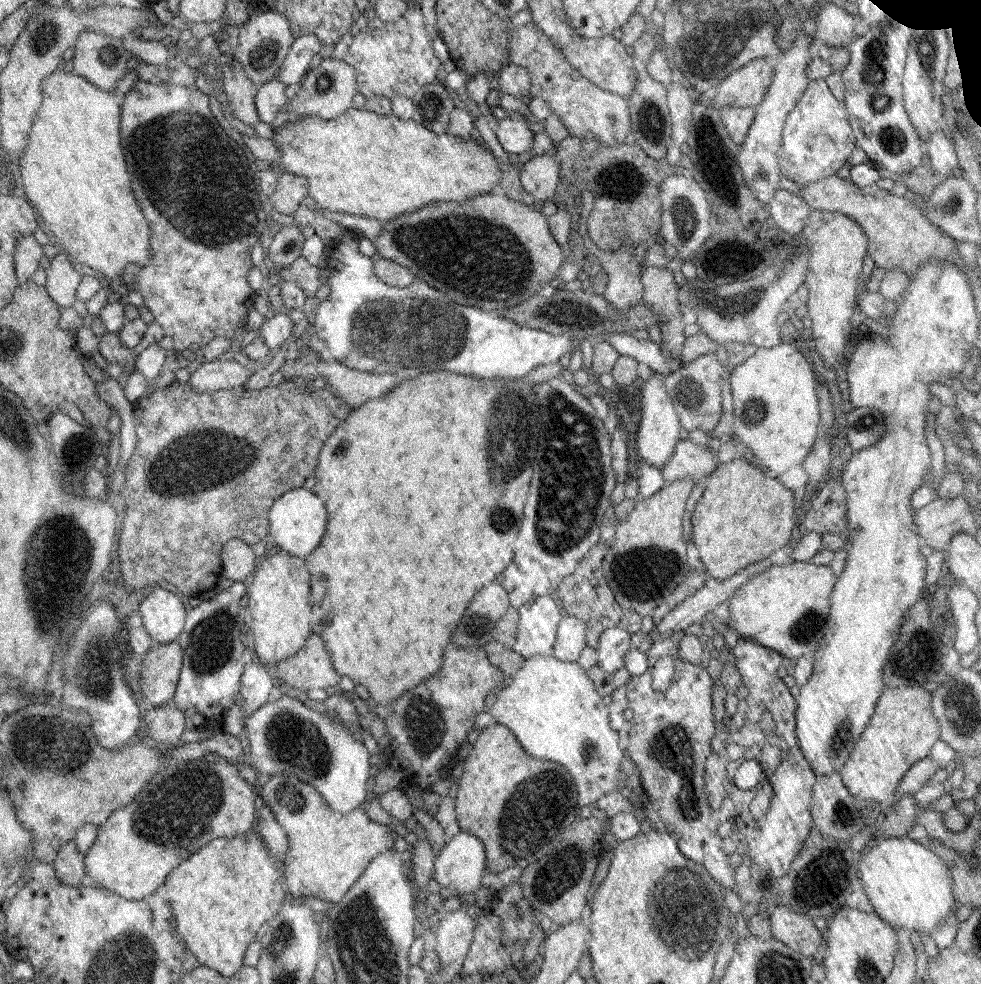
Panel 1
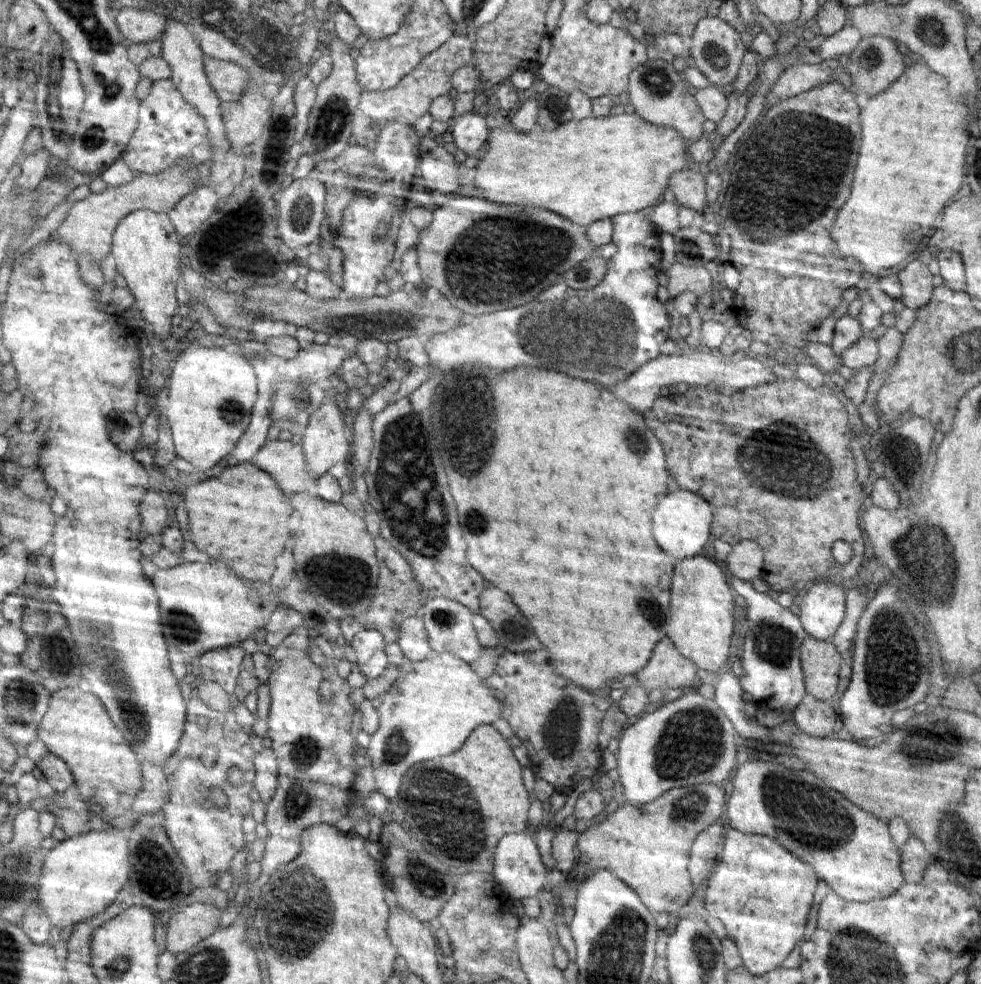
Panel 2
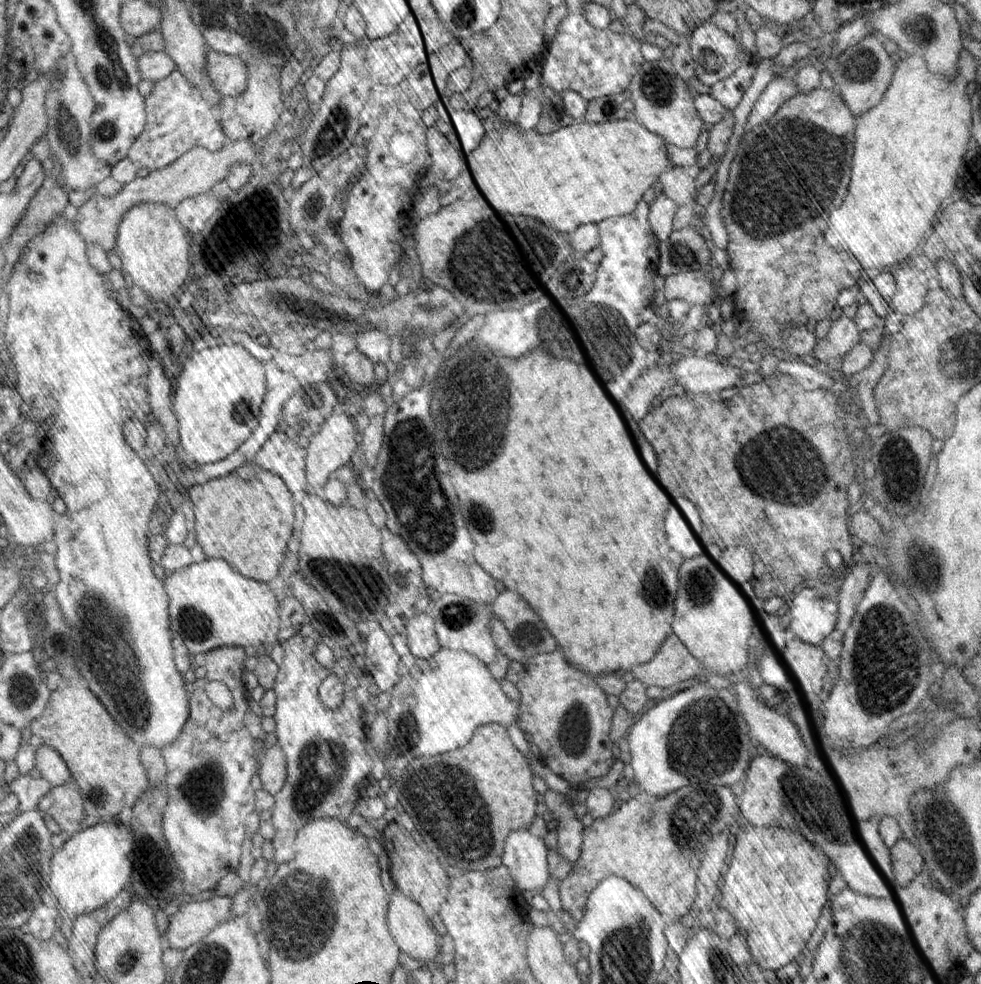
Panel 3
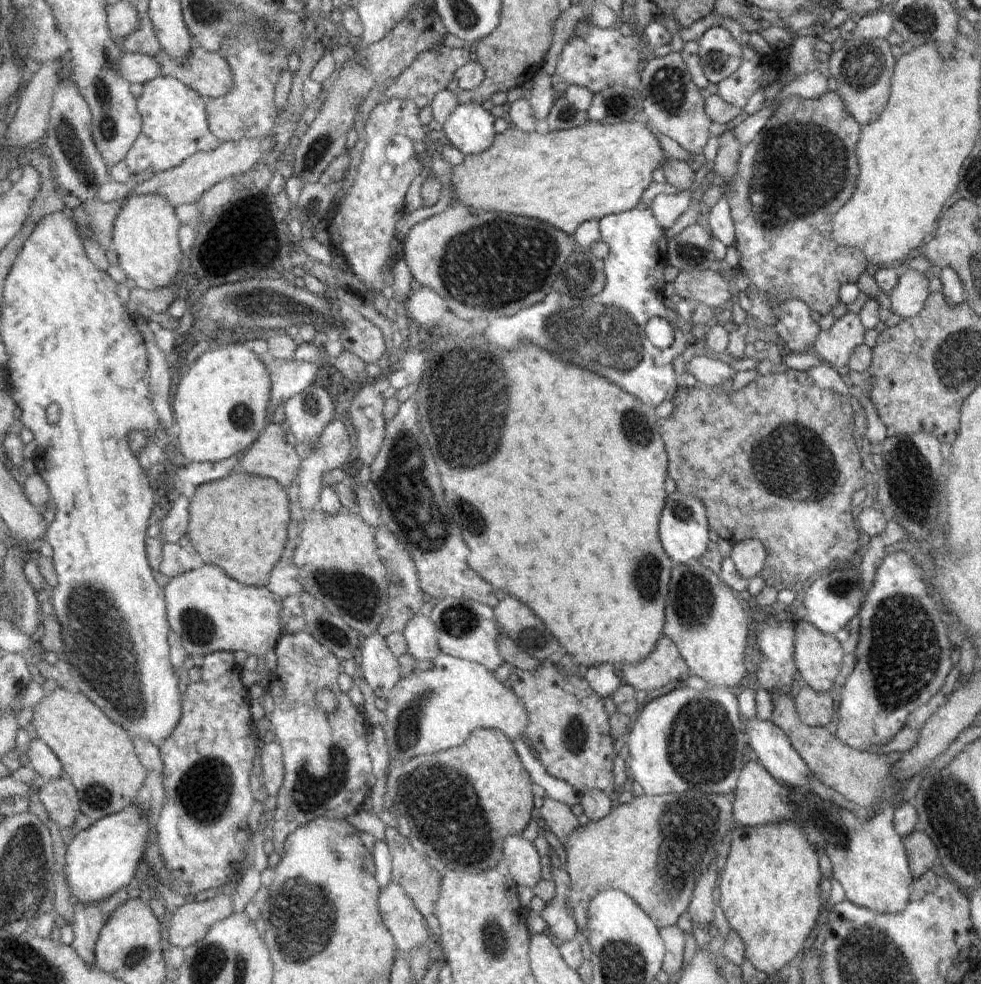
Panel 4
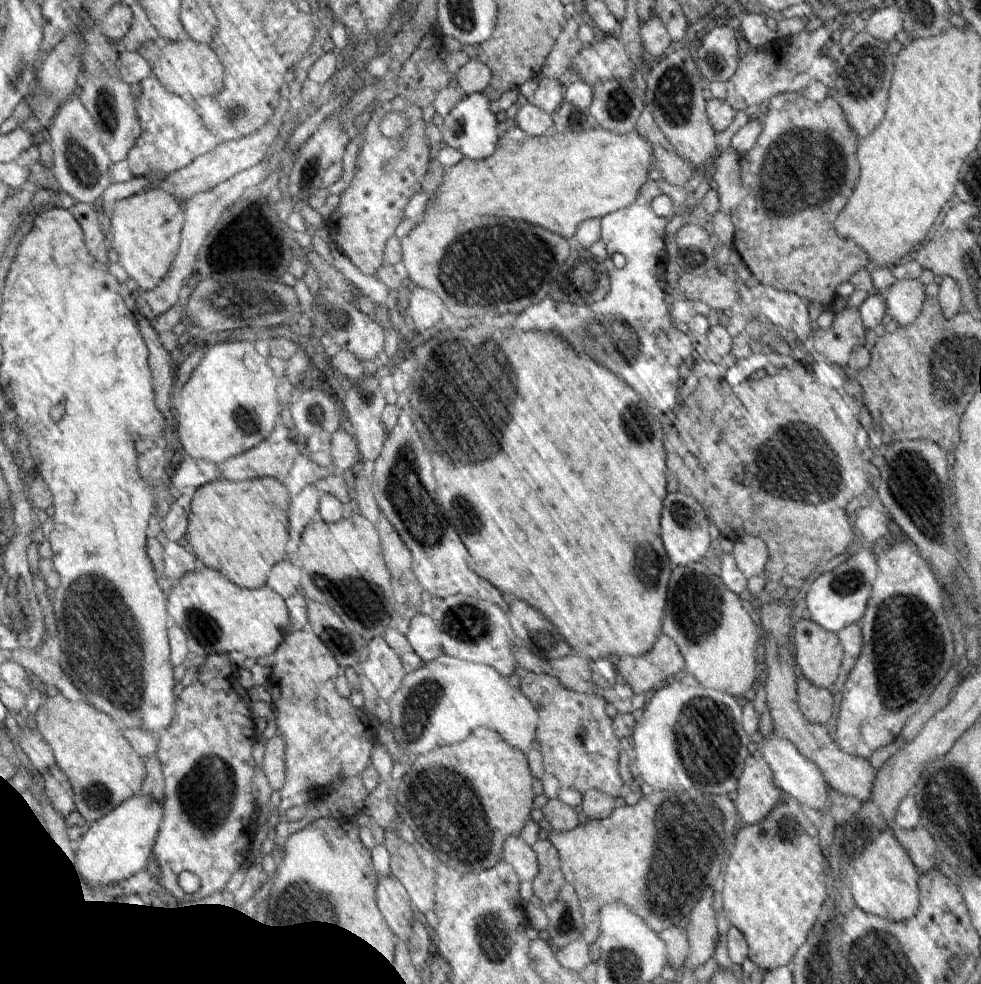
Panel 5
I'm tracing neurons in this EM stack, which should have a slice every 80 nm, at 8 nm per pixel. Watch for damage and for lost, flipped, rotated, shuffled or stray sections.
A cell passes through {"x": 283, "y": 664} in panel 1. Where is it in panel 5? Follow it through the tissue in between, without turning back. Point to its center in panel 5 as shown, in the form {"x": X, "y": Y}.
{"x": 664, "y": 659}

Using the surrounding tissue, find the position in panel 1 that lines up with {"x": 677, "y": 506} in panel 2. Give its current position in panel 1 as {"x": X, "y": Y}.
{"x": 303, "y": 506}

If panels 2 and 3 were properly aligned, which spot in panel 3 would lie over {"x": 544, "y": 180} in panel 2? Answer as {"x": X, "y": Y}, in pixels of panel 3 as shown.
{"x": 537, "y": 184}

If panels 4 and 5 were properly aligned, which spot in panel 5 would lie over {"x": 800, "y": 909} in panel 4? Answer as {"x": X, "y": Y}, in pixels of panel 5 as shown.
{"x": 800, "y": 909}

